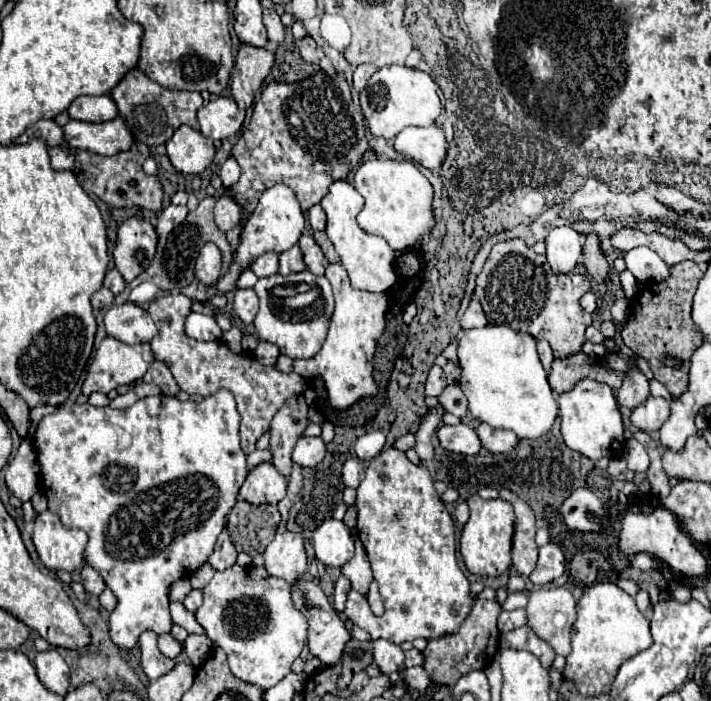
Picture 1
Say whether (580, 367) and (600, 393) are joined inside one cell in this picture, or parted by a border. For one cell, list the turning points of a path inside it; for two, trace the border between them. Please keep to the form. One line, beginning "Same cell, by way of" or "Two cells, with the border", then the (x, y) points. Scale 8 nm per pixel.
Two cells, with the border (557, 396), (562, 395), (564, 392), (569, 392), (580, 380), (585, 379), (608, 384), (616, 392)

